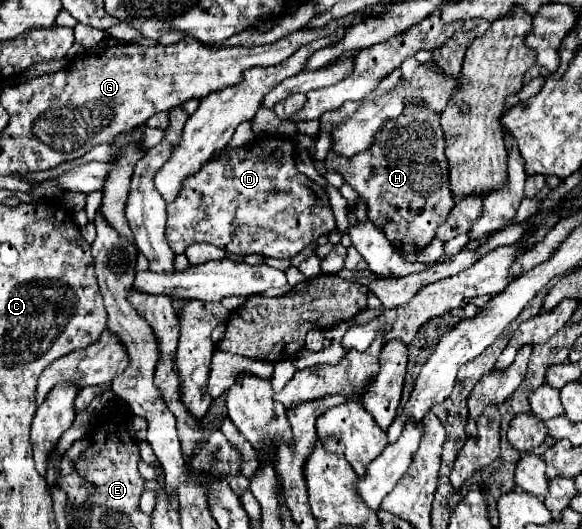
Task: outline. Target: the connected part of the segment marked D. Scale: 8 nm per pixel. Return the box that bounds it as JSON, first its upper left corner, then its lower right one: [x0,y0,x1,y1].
[165,136,335,258]

